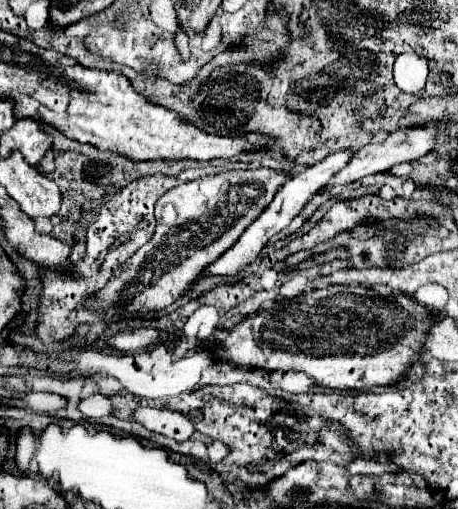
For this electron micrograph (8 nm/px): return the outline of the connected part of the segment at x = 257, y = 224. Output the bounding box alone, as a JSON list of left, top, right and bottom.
[204,149,356,277]

